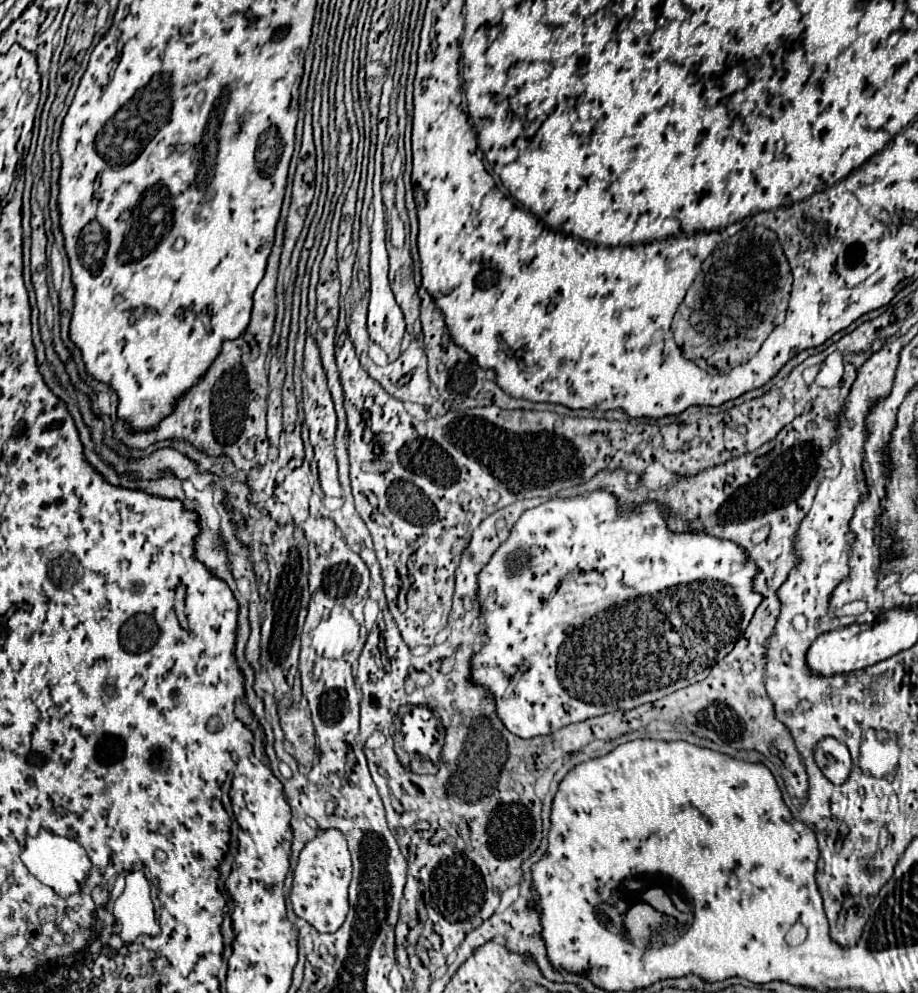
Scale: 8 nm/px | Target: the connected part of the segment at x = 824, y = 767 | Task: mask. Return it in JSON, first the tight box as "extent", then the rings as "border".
{"extent":[814,737,852,785],"border":[[[826,737],[816,745],[814,757],[816,757],[820,771],[834,785],[842,785],[848,779],[848,775],[852,771],[852,757],[844,743],[836,741],[834,737]]]}

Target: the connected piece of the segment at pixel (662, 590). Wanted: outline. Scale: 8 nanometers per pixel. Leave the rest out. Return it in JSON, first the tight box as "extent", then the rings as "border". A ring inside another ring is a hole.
{"extent":[470,489,762,739],"border":[[[596,489],[574,497],[554,497],[538,507],[524,511],[512,527],[508,541],[500,545],[488,565],[478,573],[478,585],[494,585],[496,601],[494,609],[486,613],[488,643],[482,645],[482,649],[470,659],[470,683],[484,687],[494,697],[498,719],[510,733],[522,739],[548,735],[570,723],[580,723],[610,711],[634,709],[638,705],[656,701],[682,687],[706,679],[710,669],[734,649],[734,643],[744,635],[752,613],[762,601],[762,595],[754,591],[752,583],[756,573],[758,569],[752,565],[748,553],[734,541],[712,537],[704,531],[670,531],[664,519],[664,507],[658,501],[644,501],[636,507],[620,509],[618,497],[606,489]]]}

